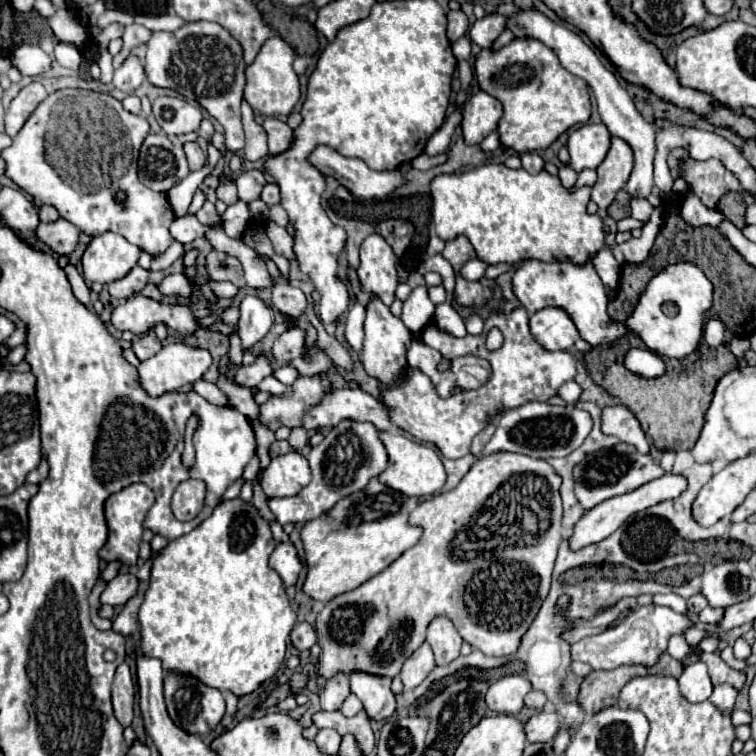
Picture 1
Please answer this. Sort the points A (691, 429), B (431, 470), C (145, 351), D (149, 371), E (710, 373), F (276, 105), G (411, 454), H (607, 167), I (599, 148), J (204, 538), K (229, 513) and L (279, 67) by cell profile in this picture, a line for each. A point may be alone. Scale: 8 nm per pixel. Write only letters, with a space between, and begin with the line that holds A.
A E
B G
C
D
F L
H
I
J K

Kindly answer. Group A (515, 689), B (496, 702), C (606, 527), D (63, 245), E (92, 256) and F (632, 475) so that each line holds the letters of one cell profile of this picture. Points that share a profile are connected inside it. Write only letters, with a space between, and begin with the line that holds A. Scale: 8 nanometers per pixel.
A B
C
D
E
F

